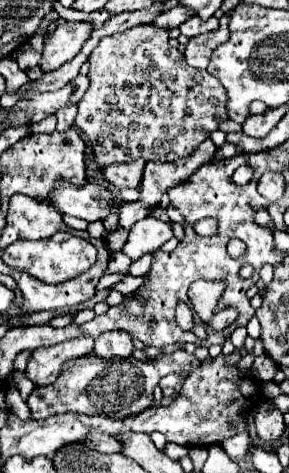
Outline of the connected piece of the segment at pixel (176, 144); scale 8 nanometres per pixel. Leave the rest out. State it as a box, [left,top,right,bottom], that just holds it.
[75,23,229,167]

